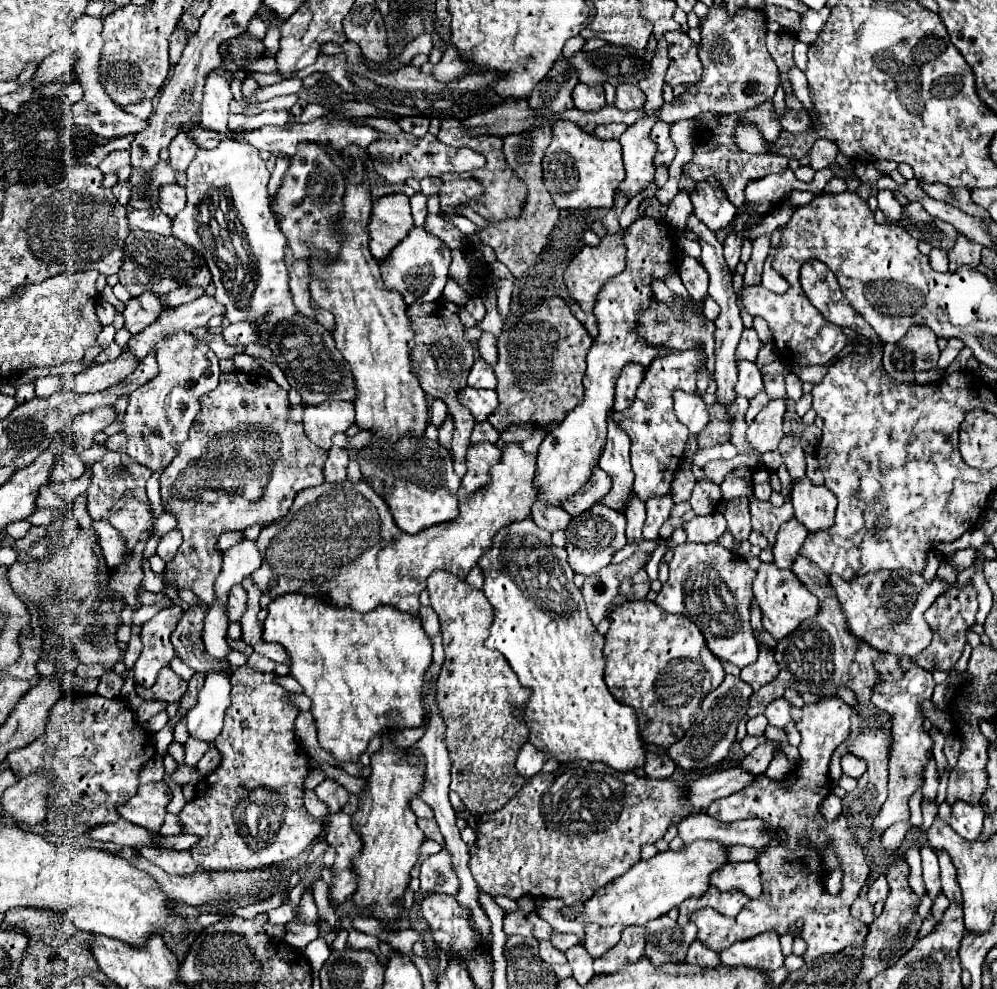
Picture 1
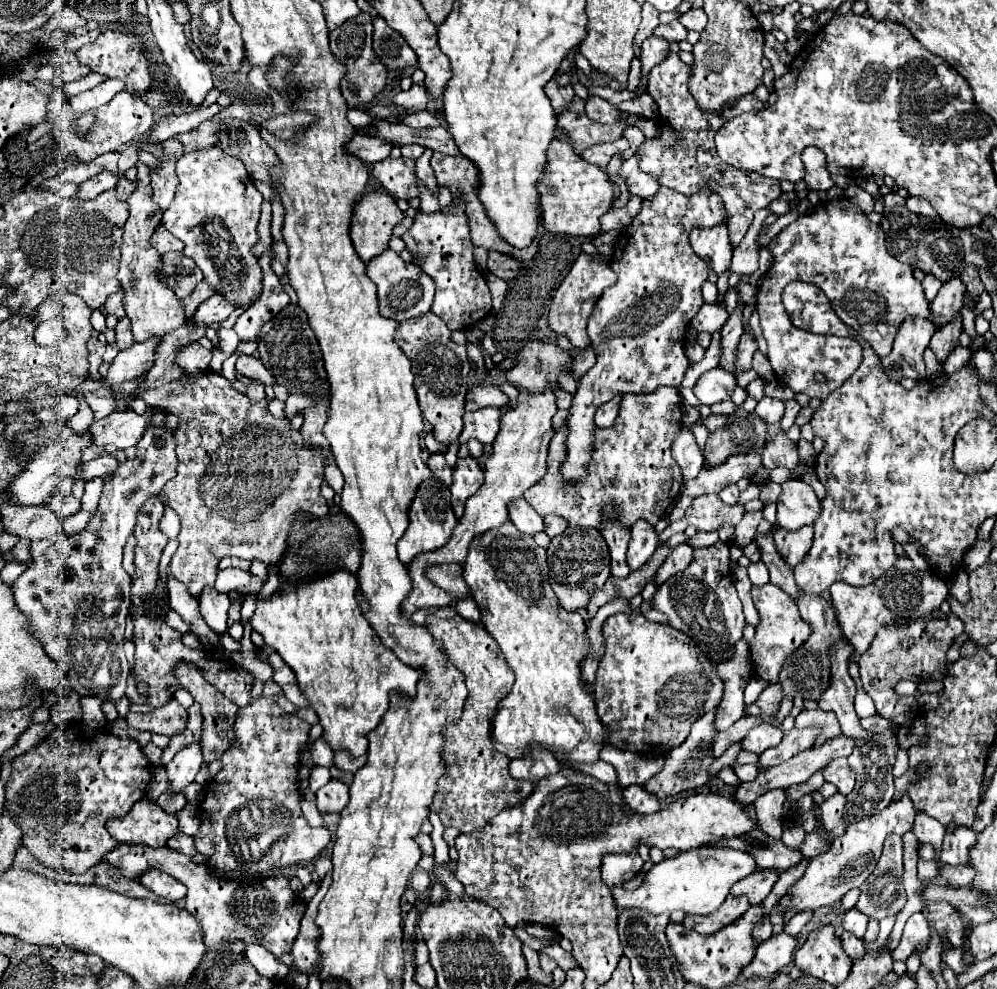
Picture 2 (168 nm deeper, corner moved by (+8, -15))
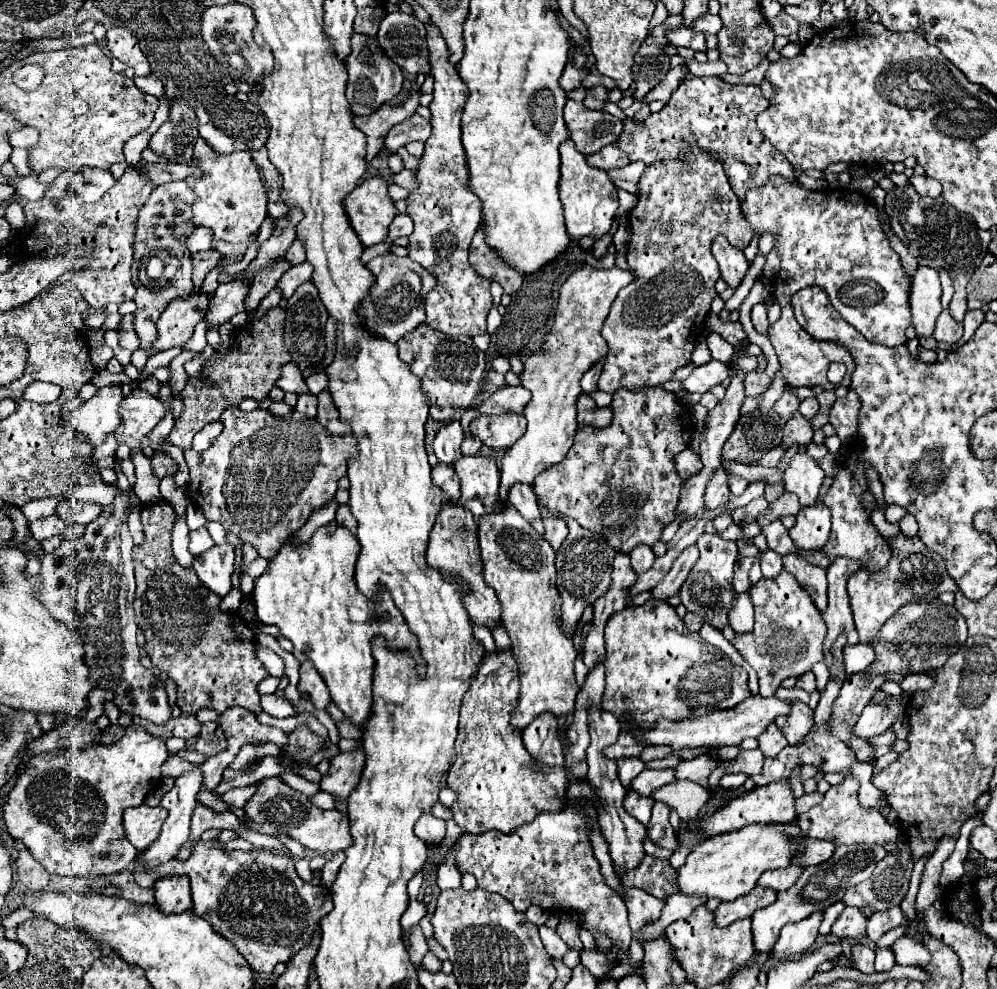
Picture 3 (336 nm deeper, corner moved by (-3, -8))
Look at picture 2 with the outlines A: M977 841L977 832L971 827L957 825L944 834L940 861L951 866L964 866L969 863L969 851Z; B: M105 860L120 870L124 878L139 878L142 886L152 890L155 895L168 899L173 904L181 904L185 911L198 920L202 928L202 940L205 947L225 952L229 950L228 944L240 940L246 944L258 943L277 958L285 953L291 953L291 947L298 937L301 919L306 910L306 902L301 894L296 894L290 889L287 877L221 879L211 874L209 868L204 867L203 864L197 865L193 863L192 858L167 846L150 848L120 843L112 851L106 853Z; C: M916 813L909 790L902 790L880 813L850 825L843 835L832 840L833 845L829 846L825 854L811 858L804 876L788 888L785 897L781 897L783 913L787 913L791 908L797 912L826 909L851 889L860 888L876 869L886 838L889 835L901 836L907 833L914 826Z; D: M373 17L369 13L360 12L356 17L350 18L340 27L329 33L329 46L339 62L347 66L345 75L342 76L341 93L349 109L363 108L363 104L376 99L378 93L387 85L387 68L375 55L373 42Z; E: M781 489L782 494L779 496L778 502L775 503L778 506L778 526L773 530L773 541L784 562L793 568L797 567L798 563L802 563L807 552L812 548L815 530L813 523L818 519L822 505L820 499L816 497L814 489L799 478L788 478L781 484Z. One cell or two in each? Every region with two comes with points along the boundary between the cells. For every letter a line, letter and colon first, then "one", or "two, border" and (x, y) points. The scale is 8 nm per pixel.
A: one
B: two, border (138, 877), (149, 869), (163, 870), (174, 876), (186, 887), (185, 897), (181, 903)
C: one
D: one
E: two, border (778, 526), (787, 530), (796, 530), (804, 525), (812, 526)

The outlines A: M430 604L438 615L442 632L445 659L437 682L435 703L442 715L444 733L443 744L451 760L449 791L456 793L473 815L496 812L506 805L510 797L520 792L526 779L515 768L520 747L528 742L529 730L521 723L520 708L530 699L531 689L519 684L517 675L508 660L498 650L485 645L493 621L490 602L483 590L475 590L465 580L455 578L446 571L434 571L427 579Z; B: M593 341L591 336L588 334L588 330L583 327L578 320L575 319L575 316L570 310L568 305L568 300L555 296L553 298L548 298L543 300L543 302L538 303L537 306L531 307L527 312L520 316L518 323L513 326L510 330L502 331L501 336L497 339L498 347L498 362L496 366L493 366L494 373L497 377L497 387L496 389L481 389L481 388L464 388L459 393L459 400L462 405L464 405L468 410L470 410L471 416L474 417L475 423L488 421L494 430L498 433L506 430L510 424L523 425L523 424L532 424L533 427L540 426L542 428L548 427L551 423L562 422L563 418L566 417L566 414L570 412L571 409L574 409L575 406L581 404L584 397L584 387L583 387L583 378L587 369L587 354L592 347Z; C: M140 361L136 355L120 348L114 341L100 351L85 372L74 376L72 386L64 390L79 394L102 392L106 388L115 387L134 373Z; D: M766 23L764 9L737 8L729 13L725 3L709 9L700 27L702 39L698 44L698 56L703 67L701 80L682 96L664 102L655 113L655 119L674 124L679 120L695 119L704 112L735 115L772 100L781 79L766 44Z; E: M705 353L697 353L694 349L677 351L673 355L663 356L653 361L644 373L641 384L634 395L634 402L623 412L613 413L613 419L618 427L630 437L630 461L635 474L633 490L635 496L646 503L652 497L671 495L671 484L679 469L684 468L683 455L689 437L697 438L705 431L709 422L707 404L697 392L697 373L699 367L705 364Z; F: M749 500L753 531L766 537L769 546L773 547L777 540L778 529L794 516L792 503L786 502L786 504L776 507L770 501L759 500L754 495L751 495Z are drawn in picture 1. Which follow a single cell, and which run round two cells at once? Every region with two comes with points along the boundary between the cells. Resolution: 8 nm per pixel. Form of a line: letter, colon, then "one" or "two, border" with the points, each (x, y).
A: one
B: two, border (495, 389), (498, 404), (488, 420)
C: two, border (123, 349), (110, 361), (94, 363)
D: one
E: two, border (696, 392), (676, 390), (672, 394), (674, 413), (685, 425), (691, 436)
F: one

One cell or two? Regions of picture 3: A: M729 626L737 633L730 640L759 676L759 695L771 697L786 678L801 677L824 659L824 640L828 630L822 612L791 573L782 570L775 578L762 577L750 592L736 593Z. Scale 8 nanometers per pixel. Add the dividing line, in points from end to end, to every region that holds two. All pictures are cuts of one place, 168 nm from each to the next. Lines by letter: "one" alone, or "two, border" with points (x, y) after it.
A: two, border (748, 593), (753, 606), (753, 627), (745, 633), (737, 633)

